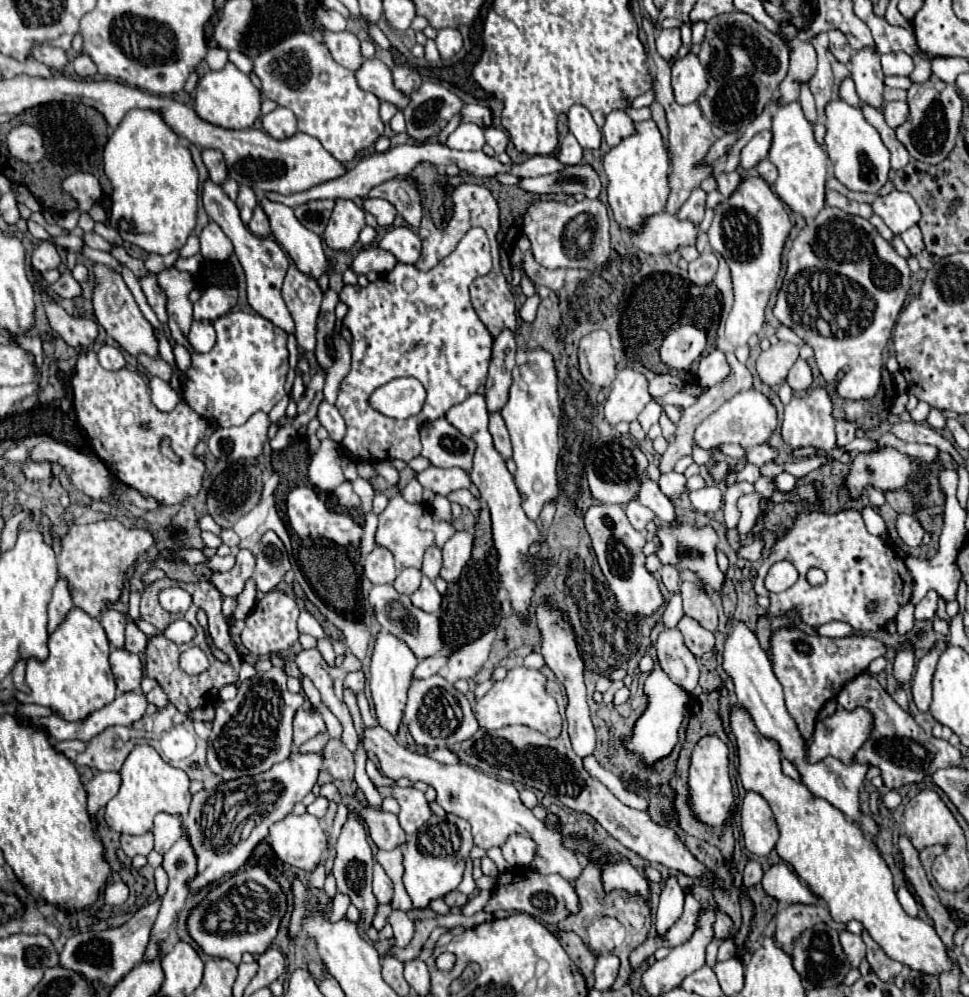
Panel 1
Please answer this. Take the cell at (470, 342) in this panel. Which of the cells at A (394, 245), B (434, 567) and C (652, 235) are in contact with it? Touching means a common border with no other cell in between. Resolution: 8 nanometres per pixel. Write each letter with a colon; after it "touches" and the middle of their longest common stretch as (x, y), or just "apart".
A: touches (405, 262)
B: apart
C: apart

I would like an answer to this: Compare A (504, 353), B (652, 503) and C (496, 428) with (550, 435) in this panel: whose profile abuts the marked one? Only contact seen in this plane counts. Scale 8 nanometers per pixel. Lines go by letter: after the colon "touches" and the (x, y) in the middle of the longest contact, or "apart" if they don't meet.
A: touches (512, 380)
B: apart
C: touches (508, 434)

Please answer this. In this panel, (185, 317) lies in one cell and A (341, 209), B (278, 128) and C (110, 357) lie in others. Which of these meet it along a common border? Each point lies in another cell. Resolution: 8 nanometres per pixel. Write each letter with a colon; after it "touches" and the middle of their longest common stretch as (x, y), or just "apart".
A: apart
B: apart
C: apart

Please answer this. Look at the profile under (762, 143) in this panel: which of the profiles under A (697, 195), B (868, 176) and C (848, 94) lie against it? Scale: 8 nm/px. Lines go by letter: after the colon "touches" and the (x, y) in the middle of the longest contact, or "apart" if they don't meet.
A: apart
B: apart
C: apart

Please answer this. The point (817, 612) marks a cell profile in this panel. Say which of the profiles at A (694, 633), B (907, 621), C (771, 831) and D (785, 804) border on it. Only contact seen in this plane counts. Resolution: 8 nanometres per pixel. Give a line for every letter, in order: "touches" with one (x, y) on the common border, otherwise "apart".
A: apart
B: touches (900, 609)
C: apart
D: apart

